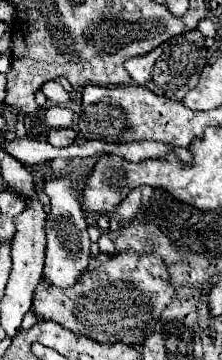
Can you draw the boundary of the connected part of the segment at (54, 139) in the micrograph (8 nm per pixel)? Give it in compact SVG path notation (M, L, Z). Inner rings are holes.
M53 129L49 131L47 139L51 145L57 145L57 147L63 147L63 145L71 145L77 137L77 131L75 129Z

